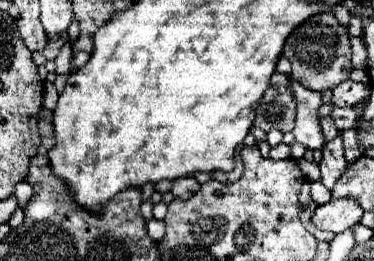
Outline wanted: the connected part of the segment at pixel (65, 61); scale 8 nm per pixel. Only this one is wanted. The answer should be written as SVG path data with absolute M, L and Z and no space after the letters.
M67 41L62 45L58 57L54 59L54 63L56 63L56 73L58 73L58 75L68 75L68 73L70 73L70 55L72 55L72 45Z

